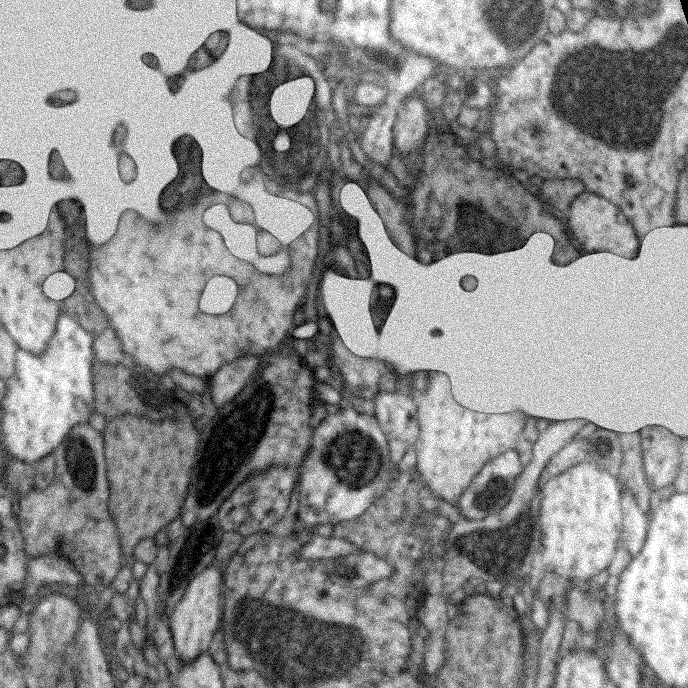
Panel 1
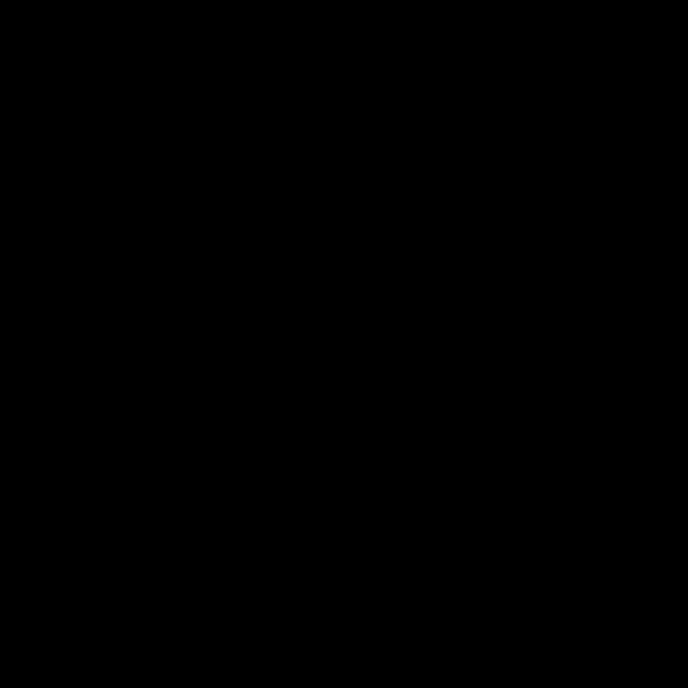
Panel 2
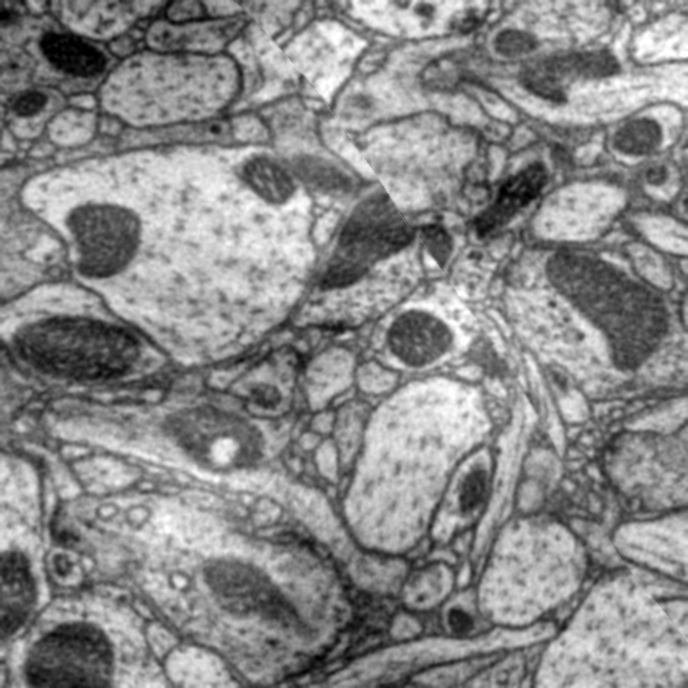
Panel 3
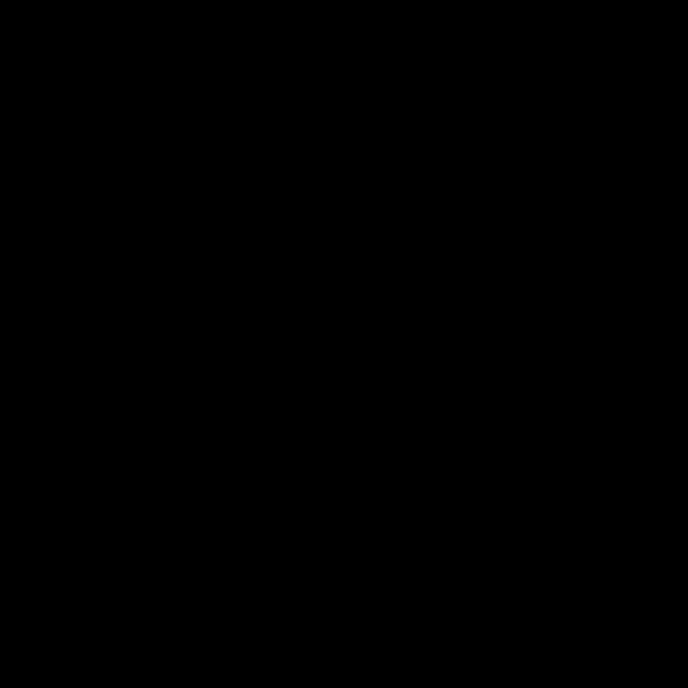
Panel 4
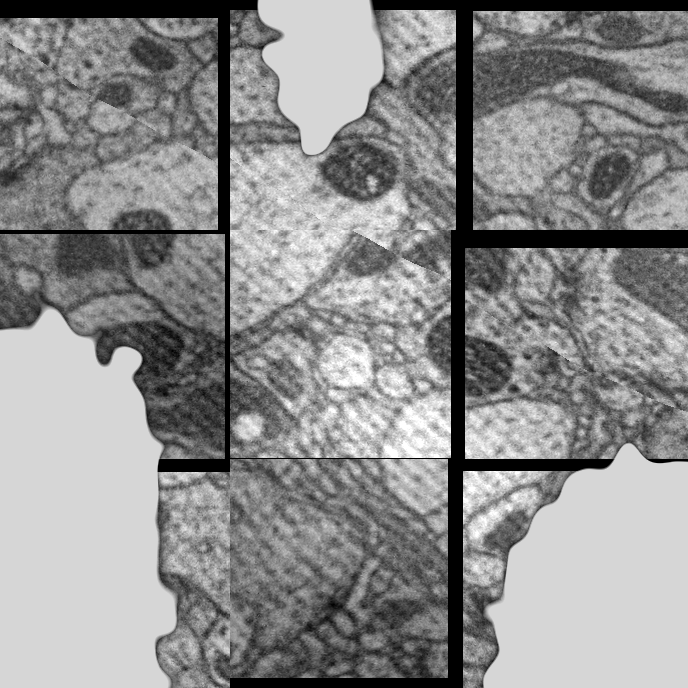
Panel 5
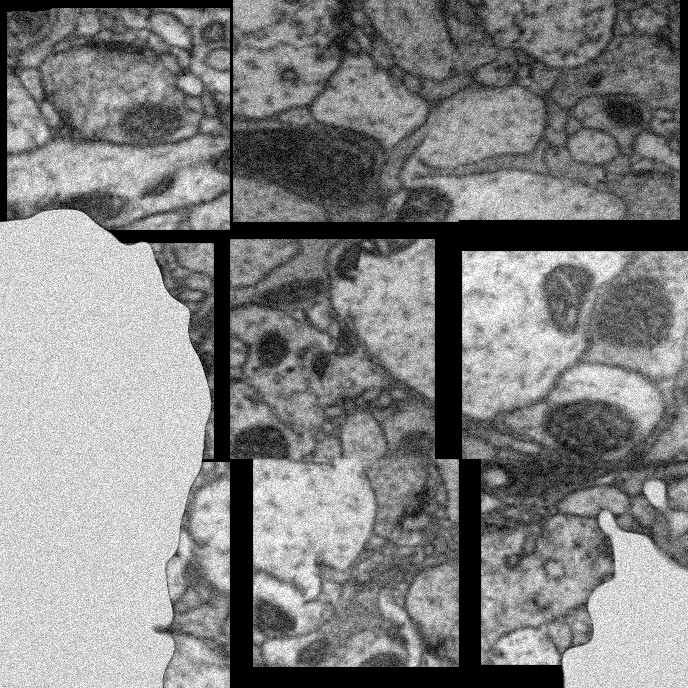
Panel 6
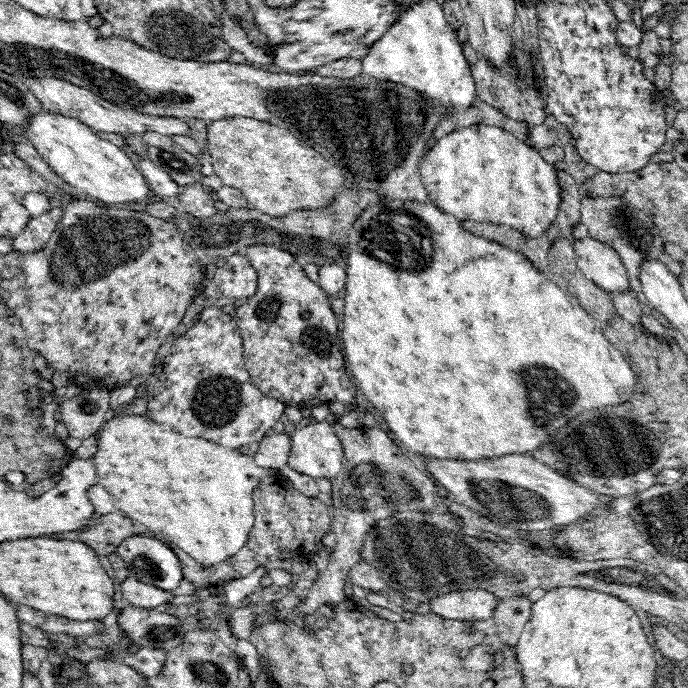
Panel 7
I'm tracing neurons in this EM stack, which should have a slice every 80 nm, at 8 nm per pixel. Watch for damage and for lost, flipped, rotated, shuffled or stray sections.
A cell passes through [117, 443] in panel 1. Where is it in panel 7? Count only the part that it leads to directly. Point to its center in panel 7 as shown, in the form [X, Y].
[277, 174]

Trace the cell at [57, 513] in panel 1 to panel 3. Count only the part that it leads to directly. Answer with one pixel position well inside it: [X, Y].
[395, 90]

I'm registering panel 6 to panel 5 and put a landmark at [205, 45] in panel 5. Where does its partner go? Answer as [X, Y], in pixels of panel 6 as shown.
[545, 74]

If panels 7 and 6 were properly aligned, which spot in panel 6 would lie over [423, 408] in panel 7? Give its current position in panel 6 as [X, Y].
[467, 365]

